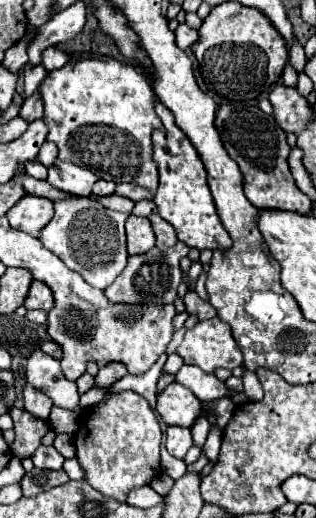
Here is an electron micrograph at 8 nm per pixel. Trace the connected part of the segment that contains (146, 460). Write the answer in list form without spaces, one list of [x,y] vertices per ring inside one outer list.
[[[124,390],[106,396],[92,410],[82,414],[82,428],[74,436],[76,460],[84,470],[84,482],[102,496],[126,502],[130,490],[148,486],[160,472],[162,428],[148,400],[138,392]]]

